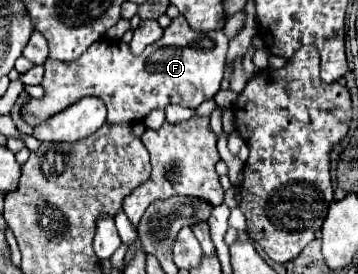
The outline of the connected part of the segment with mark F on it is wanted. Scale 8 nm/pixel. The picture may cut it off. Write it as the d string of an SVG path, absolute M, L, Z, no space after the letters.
M175 17L173 23L165 29L165 35L145 47L141 55L133 55L129 45L123 43L121 39L101 39L77 59L77 63L57 63L55 59L47 59L45 63L45 79L43 79L43 89L45 97L43 99L29 99L25 107L21 107L21 115L29 125L37 125L39 121L49 119L51 115L57 115L59 111L67 109L81 97L99 97L105 107L107 107L107 123L139 123L143 121L153 109L165 109L169 103L177 103L189 109L197 109L203 101L213 99L213 95L219 91L219 83L223 79L225 71L225 61L227 61L227 49L229 49L229 39L223 29L217 31L195 31L189 27L185 17Z

